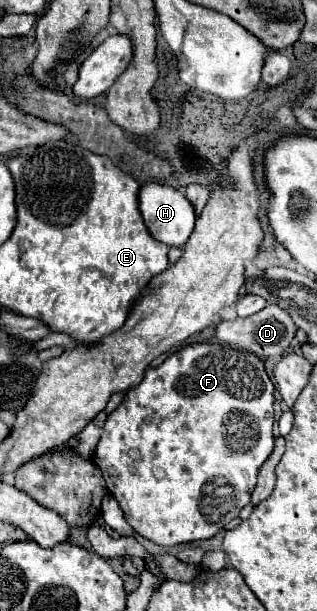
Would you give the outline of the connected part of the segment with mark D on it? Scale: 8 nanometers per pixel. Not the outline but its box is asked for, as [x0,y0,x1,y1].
[215,305,295,359]

